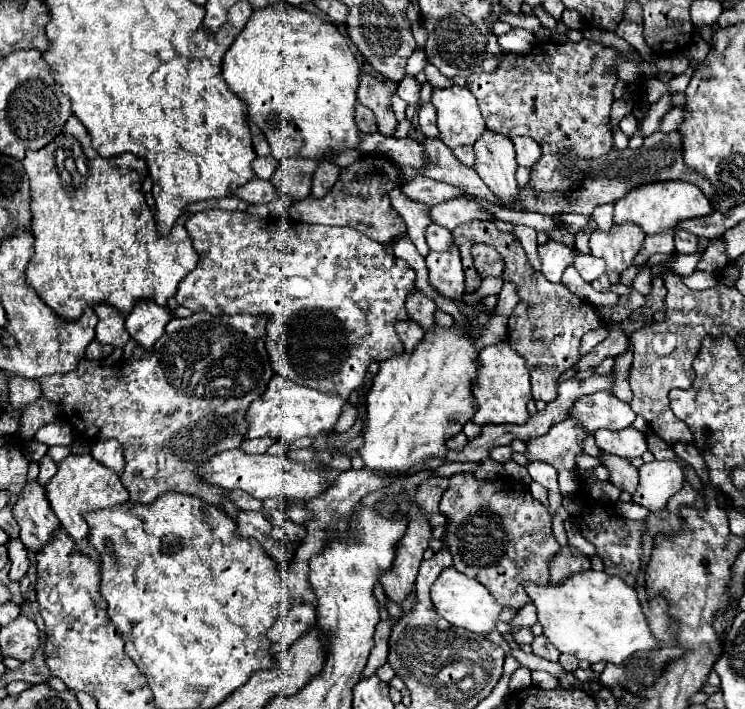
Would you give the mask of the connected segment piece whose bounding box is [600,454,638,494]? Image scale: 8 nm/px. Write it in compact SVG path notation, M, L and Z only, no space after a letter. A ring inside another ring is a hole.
M602 454L600 460L610 470L610 482L614 486L618 486L620 490L626 490L630 494L636 492L636 488L638 488L638 470L628 460L618 458L618 456L606 456L606 454Z

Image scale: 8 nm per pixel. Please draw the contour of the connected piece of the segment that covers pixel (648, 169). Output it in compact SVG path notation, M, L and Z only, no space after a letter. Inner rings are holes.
M658 130L650 134L648 138L644 138L644 144L636 150L630 150L630 148L622 152L612 150L608 156L596 158L592 162L592 172L588 172L588 180L584 180L584 188L580 188L580 192L576 192L572 200L552 200L552 196L532 196L532 192L528 192L528 186L524 186L520 192L520 204L524 206L524 210L542 212L550 216L562 214L562 212L576 212L576 214L590 216L592 210L600 204L608 204L608 202L614 204L638 186L652 184L652 182L664 182L664 180L686 180L686 182L700 186L706 192L706 196L712 196L712 184L708 184L708 180L704 180L700 174L686 168L684 150L682 150L682 134L678 130L674 132Z

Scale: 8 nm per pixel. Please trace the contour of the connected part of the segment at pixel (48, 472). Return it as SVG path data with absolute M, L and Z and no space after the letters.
M44 456L42 460L40 460L40 474L38 474L38 484L40 486L46 486L48 484L48 480L52 478L56 474L56 464L48 458L48 456Z

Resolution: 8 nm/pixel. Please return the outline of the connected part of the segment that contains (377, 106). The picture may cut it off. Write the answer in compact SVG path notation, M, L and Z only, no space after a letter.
M370 72L362 74L360 88L358 88L358 100L376 114L378 132L386 136L390 136L398 126L392 106L390 106L390 100L396 94L396 90L398 90L398 84L388 78L384 80L382 76L374 76Z

